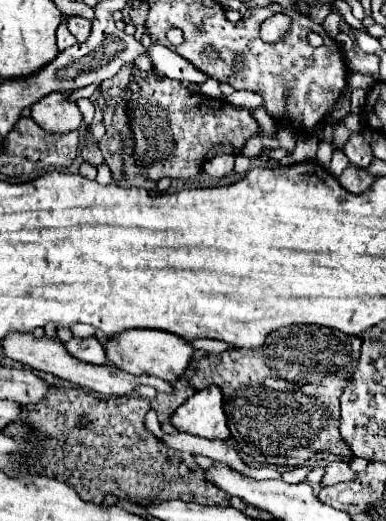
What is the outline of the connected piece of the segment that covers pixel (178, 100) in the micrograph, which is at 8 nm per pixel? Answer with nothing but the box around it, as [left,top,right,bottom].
[127,69,259,181]

